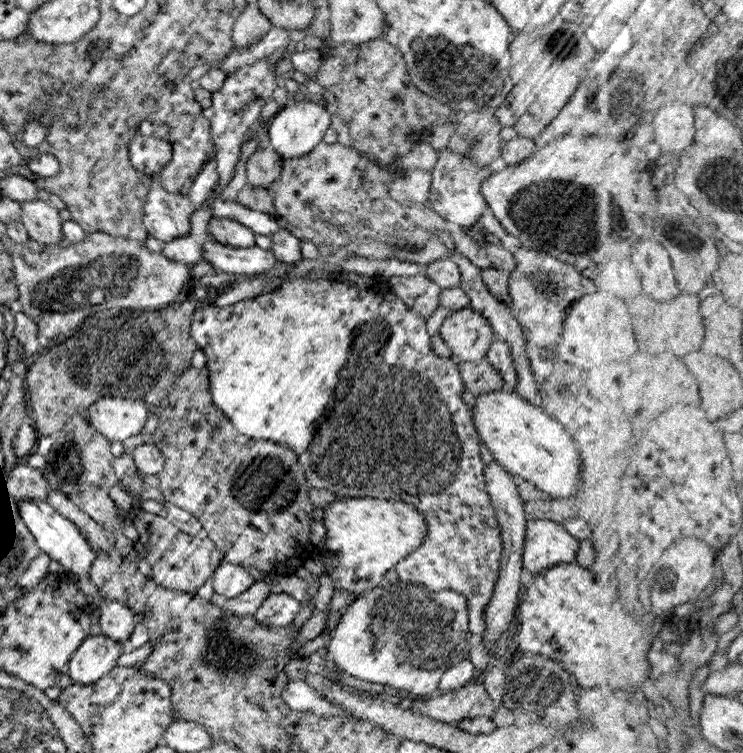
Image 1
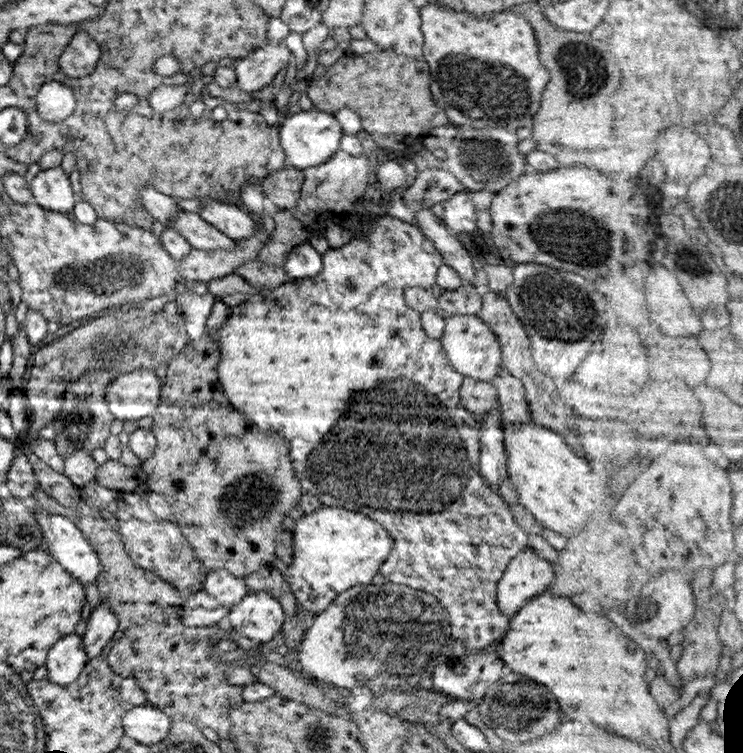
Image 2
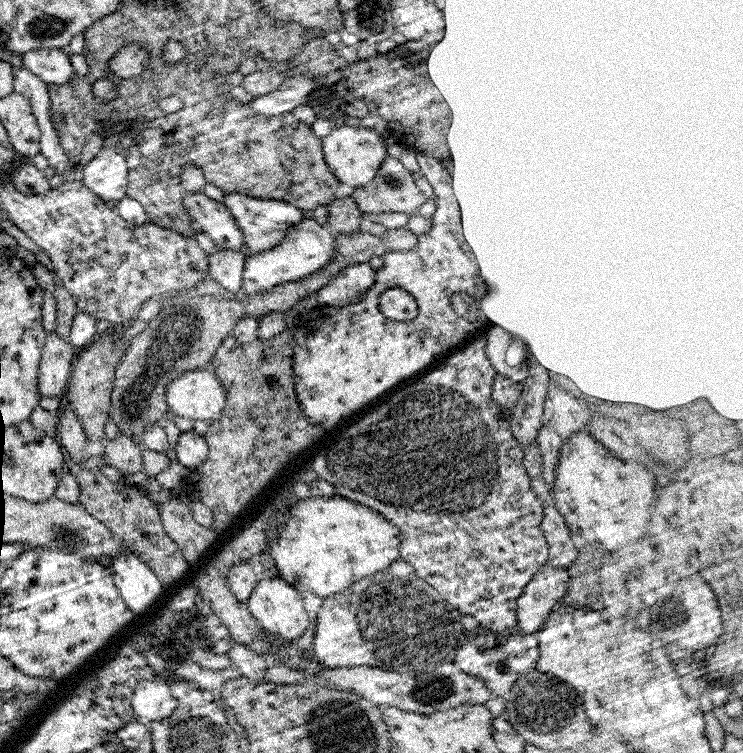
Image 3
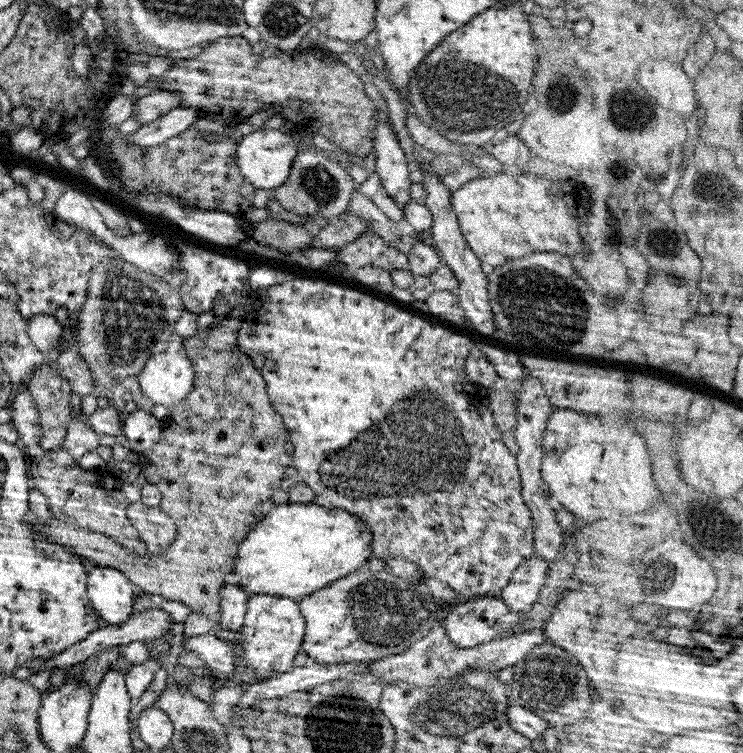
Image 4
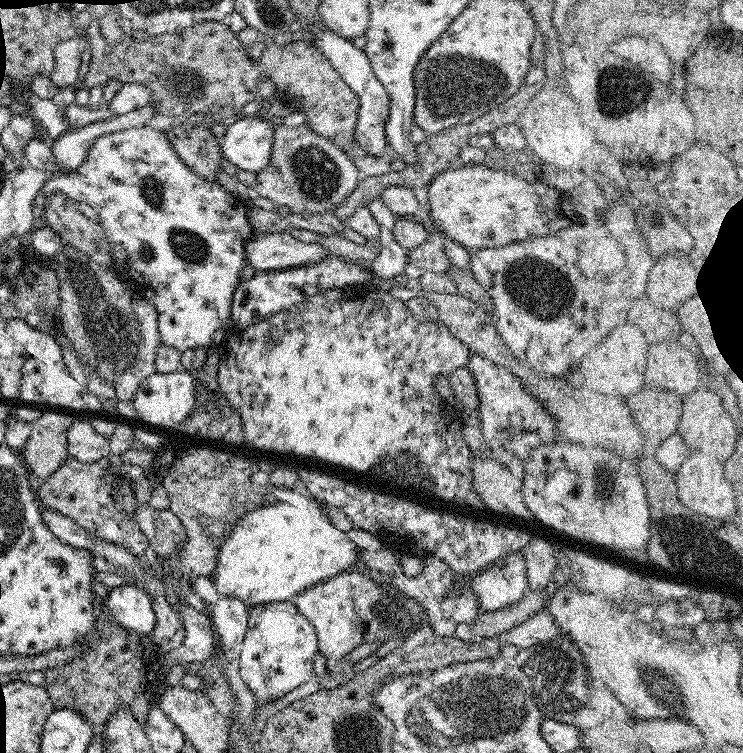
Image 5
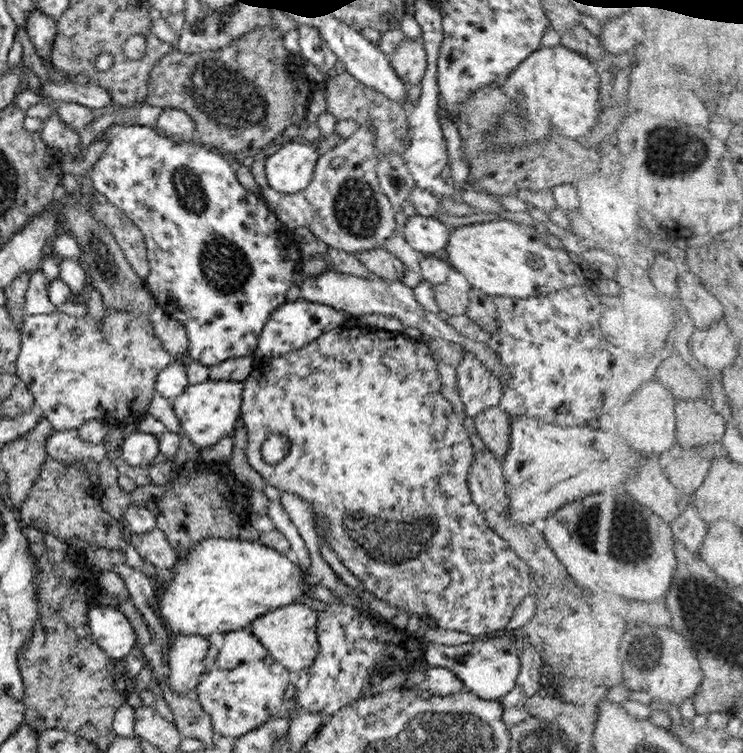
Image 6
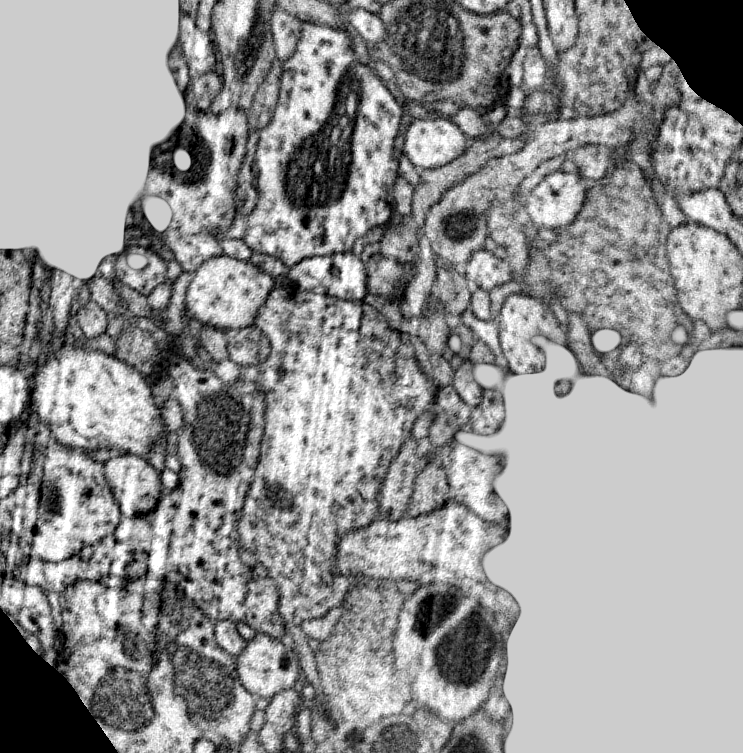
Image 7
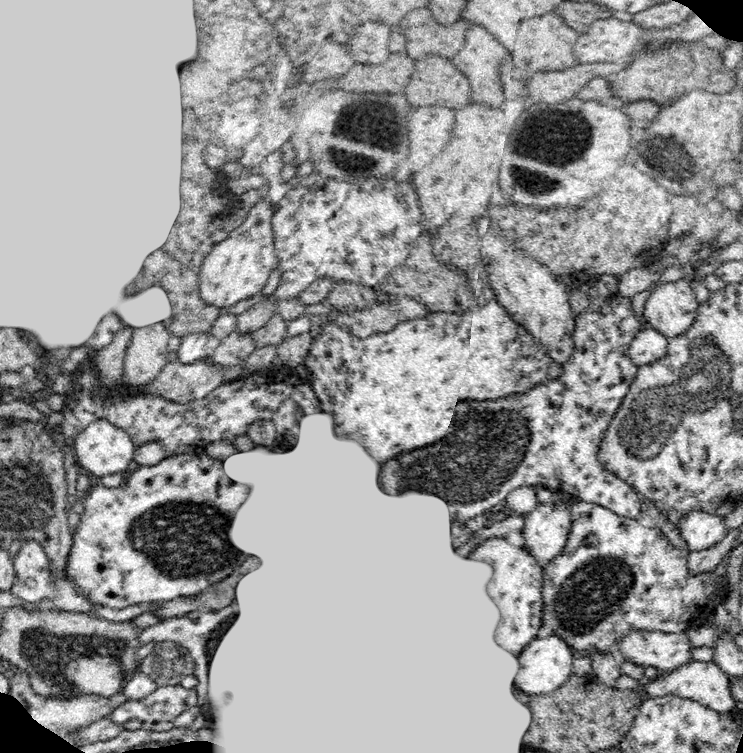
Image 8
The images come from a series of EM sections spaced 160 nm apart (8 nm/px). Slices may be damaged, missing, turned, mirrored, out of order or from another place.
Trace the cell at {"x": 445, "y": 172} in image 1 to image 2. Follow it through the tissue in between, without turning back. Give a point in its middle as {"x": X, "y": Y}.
{"x": 460, "y": 214}

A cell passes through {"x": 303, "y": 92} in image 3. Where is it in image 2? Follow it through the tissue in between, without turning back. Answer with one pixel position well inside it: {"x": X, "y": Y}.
{"x": 254, "y": 72}

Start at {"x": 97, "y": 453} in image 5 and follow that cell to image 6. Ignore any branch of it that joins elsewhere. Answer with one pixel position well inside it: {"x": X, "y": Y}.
{"x": 66, "y": 447}

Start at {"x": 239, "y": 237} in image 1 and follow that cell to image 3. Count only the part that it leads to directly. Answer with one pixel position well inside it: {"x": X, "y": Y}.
{"x": 266, "y": 221}

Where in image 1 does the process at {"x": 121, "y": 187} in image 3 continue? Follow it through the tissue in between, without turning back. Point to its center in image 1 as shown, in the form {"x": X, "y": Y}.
{"x": 40, "y": 220}

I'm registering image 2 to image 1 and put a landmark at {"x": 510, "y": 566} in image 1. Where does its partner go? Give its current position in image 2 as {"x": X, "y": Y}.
{"x": 499, "y": 583}

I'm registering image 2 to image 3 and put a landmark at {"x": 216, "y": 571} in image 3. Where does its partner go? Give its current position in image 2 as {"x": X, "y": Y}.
{"x": 197, "y": 591}

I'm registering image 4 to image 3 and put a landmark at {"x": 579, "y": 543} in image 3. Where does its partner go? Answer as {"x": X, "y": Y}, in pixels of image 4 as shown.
{"x": 563, "y": 512}

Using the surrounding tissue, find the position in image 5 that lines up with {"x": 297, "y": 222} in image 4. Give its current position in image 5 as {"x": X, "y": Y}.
{"x": 288, "y": 206}

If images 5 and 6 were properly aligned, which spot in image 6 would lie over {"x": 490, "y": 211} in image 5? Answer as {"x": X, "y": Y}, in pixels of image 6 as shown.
{"x": 528, "y": 262}

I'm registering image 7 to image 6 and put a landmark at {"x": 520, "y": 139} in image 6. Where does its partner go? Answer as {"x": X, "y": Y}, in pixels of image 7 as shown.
{"x": 633, "y": 270}

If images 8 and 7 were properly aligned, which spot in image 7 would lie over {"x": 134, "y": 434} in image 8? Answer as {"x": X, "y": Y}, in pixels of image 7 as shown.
{"x": 426, "y": 167}

